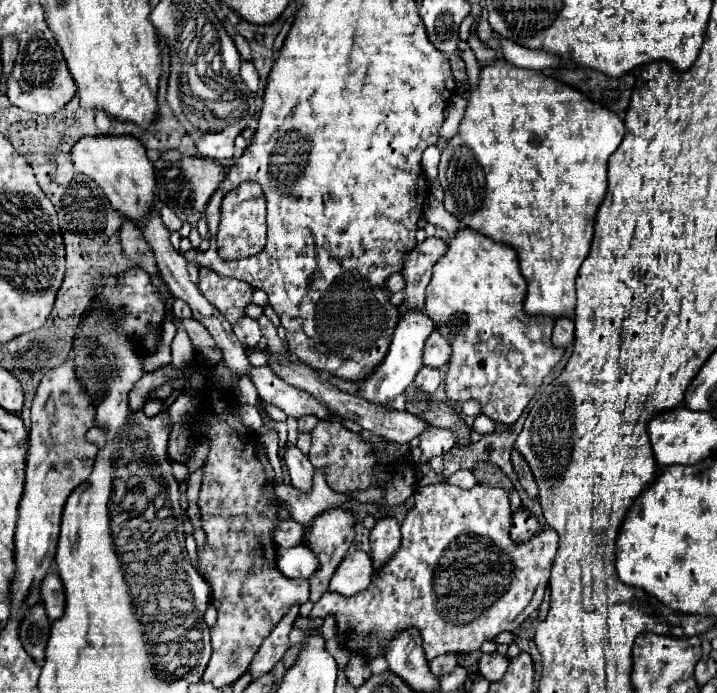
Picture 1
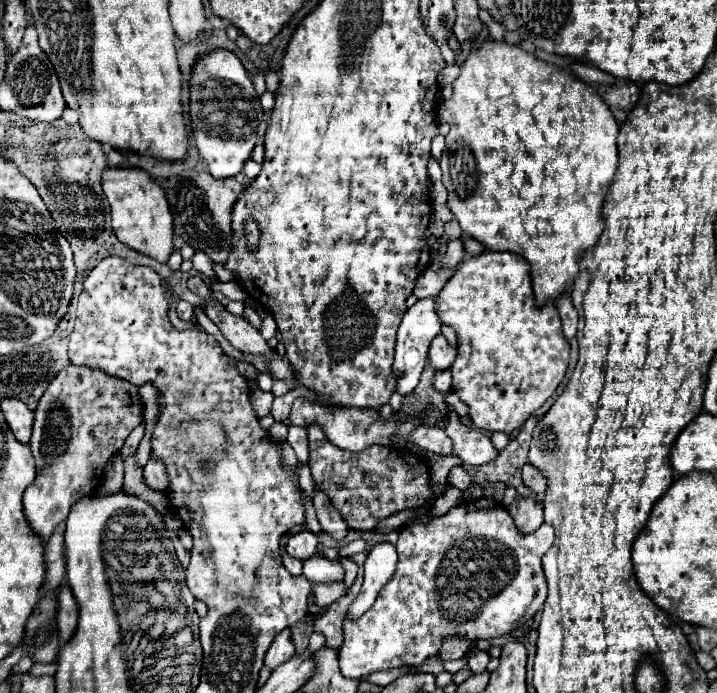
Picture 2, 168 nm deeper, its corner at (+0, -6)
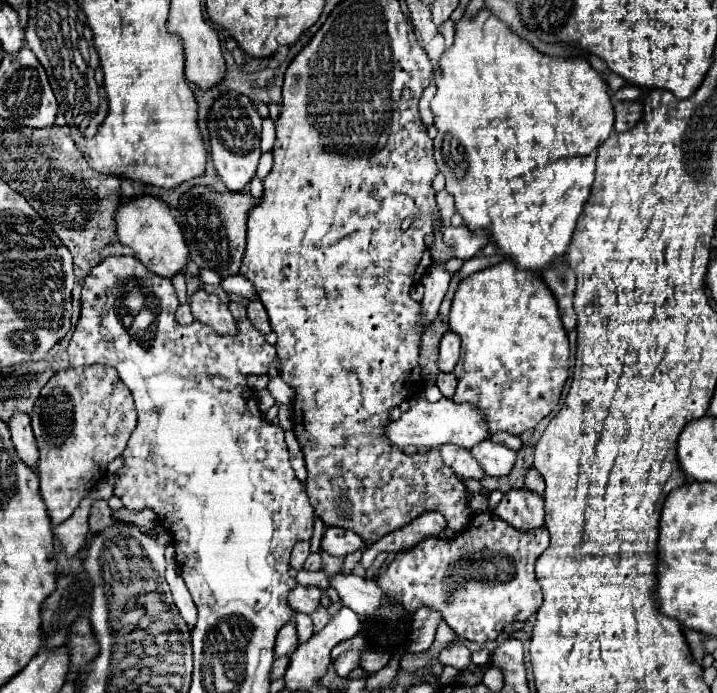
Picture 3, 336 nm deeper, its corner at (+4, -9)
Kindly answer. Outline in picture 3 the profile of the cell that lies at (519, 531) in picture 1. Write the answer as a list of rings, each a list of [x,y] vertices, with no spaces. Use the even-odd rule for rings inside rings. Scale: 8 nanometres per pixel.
[[[528,489],[504,493],[494,513],[518,531],[532,531],[544,525],[544,499]]]

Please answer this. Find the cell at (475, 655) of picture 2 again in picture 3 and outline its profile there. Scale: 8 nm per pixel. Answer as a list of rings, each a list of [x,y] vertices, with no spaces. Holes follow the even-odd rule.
[[[454,645],[450,649],[444,649],[438,657],[438,661],[442,661],[444,665],[452,665],[458,671],[464,671],[466,667],[472,665],[472,651],[466,645]]]

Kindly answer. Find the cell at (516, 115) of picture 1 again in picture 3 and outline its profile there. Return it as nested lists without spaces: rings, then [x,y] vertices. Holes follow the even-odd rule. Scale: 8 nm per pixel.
[[[480,9],[480,13],[474,19],[462,17],[456,25],[456,39],[450,49],[446,49],[438,61],[442,67],[442,77],[436,79],[438,93],[432,99],[432,113],[434,113],[434,125],[438,129],[438,135],[434,139],[434,159],[438,165],[438,171],[446,177],[446,191],[456,201],[456,213],[462,215],[464,225],[470,231],[484,229],[490,233],[490,241],[498,247],[502,255],[508,255],[512,263],[526,271],[546,271],[554,265],[556,259],[566,255],[566,249],[570,245],[576,221],[582,213],[584,203],[590,197],[592,183],[594,183],[594,167],[598,157],[598,147],[608,139],[610,131],[614,129],[614,109],[608,95],[608,87],[602,81],[602,77],[590,67],[586,59],[562,59],[562,57],[548,57],[538,51],[534,51],[524,39],[520,39],[506,23],[496,19],[488,9]]]

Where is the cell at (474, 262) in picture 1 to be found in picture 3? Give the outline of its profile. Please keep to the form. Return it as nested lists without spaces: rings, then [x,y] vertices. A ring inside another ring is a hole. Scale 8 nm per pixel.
[[[502,261],[490,265],[470,277],[462,279],[450,309],[450,331],[462,339],[460,361],[454,367],[458,379],[454,403],[472,403],[488,423],[488,433],[508,431],[520,435],[526,429],[534,429],[560,401],[564,383],[568,379],[568,337],[560,323],[560,313],[554,295],[544,287],[540,275],[528,275]]]

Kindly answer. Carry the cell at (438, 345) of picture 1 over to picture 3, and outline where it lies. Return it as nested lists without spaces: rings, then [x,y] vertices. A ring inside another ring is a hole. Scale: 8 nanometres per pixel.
[[[446,331],[442,341],[440,341],[440,351],[438,351],[438,369],[440,371],[452,371],[460,355],[460,337],[452,331]]]

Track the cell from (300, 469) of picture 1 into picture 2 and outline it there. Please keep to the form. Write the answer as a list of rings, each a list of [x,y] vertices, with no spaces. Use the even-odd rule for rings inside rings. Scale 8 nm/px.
[[[316,490],[314,494],[314,508],[322,524],[322,530],[330,534],[334,540],[344,540],[348,534],[348,524],[342,520],[342,516],[334,510],[334,506],[328,502],[328,498],[320,490]]]

